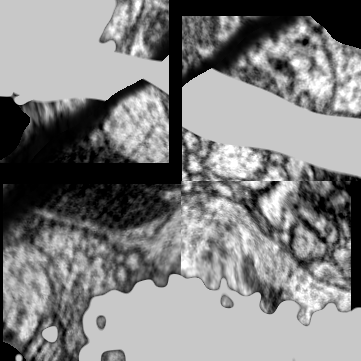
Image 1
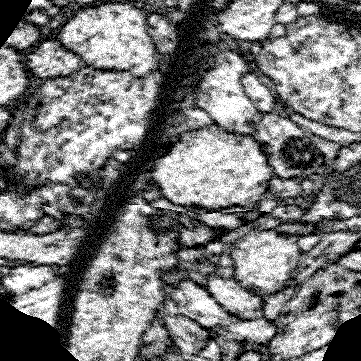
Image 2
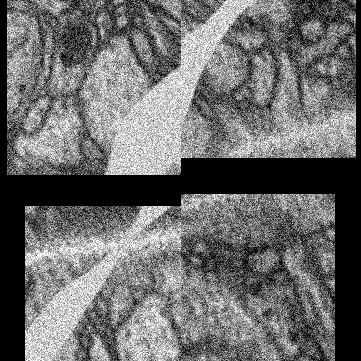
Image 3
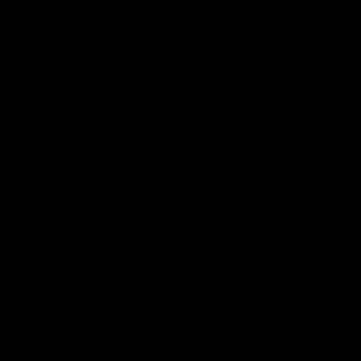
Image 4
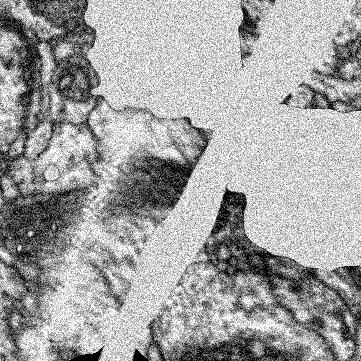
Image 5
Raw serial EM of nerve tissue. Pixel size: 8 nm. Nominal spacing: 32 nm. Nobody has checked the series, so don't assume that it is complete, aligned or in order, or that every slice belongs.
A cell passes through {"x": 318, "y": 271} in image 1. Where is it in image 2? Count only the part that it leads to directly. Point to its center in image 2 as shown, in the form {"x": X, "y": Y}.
{"x": 156, "y": 340}

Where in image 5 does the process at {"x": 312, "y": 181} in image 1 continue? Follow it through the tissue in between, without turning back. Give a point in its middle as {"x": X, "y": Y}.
{"x": 351, "y": 69}

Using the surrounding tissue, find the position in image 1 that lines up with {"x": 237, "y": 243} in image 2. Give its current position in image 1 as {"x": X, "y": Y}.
{"x": 219, "y": 173}

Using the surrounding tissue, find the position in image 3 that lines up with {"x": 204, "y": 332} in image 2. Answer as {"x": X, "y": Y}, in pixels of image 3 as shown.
{"x": 305, "y": 85}

